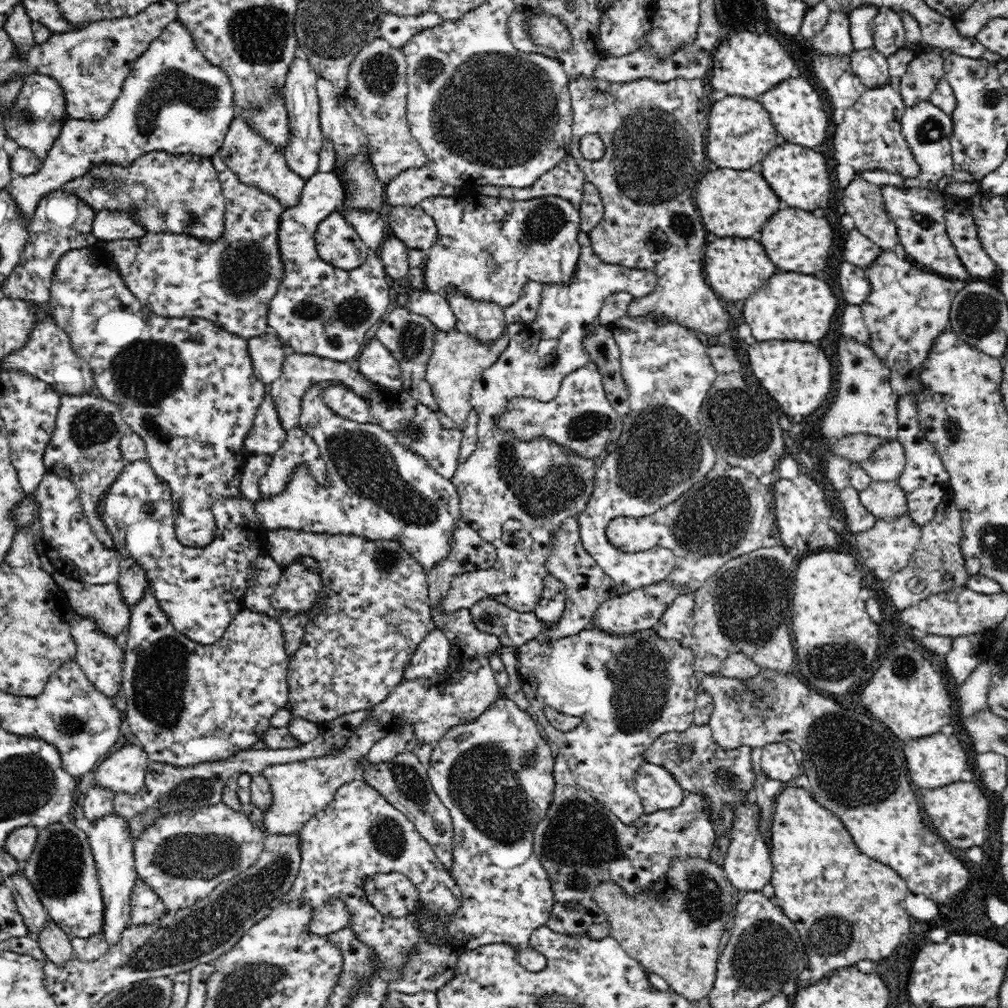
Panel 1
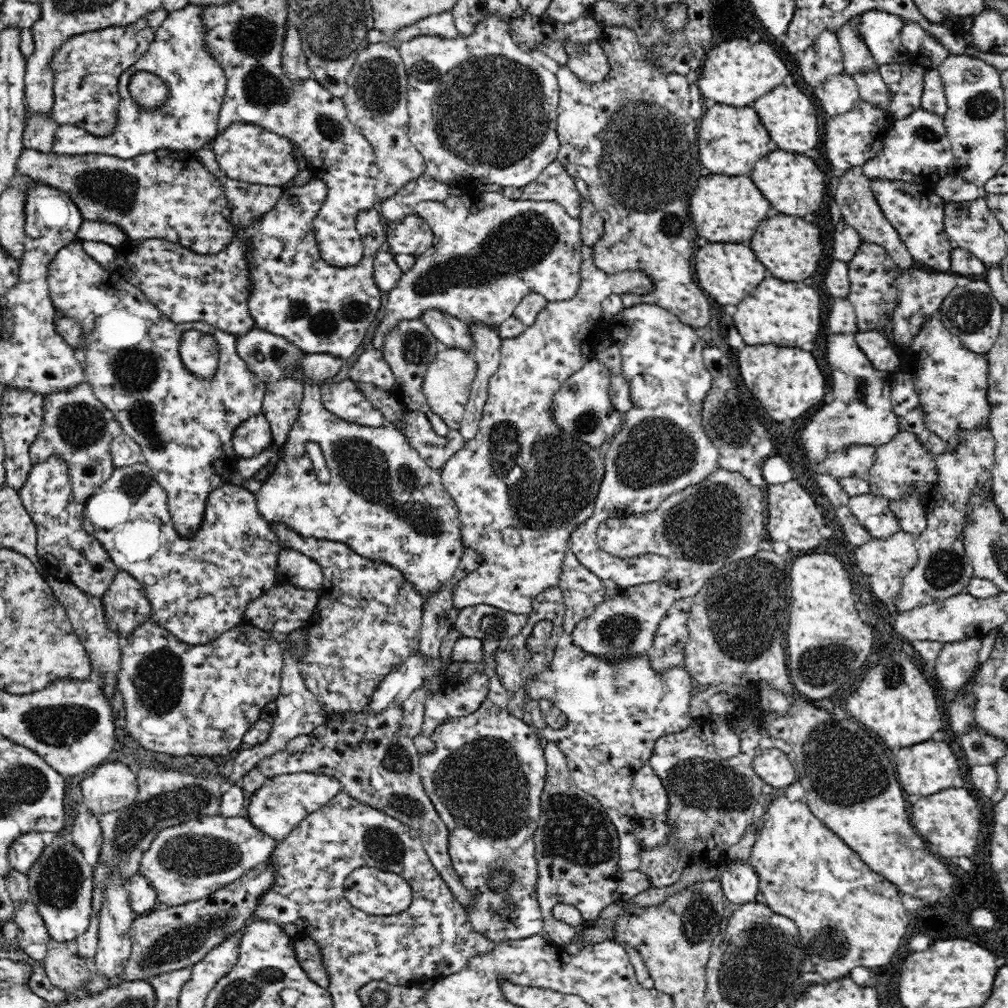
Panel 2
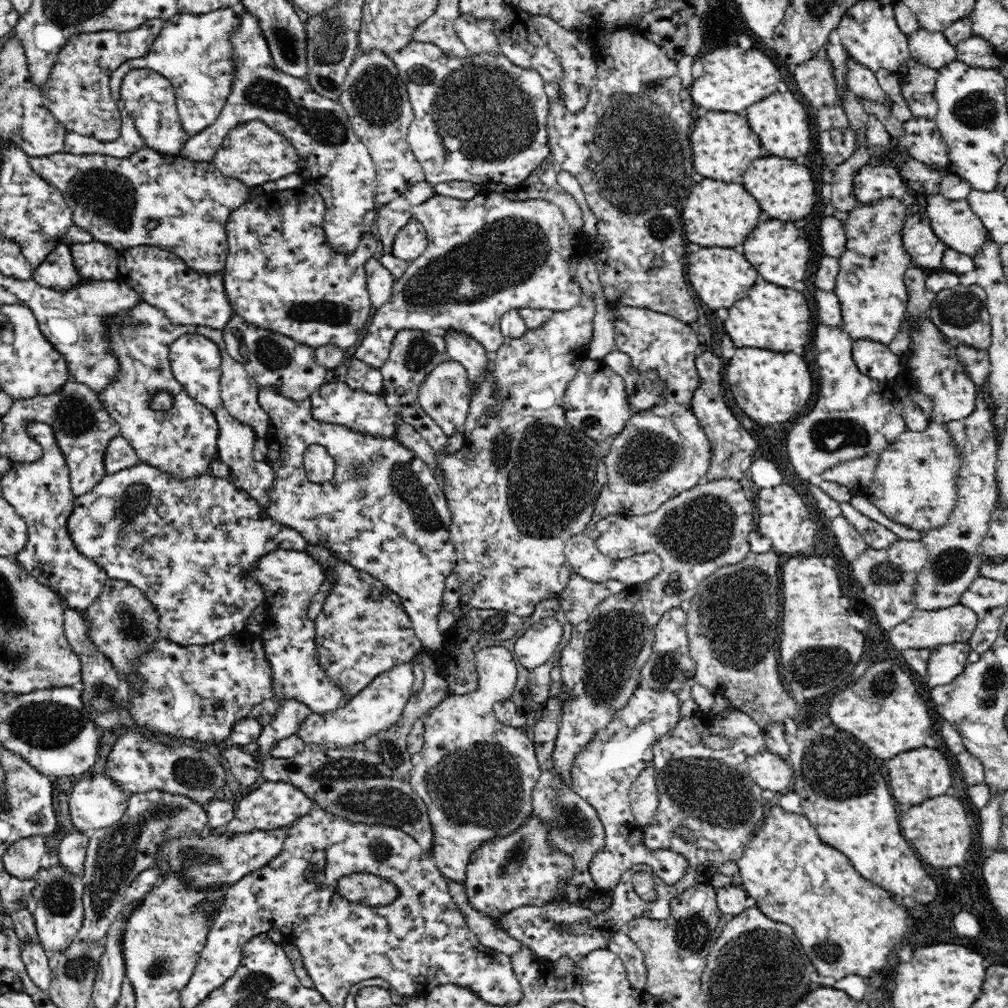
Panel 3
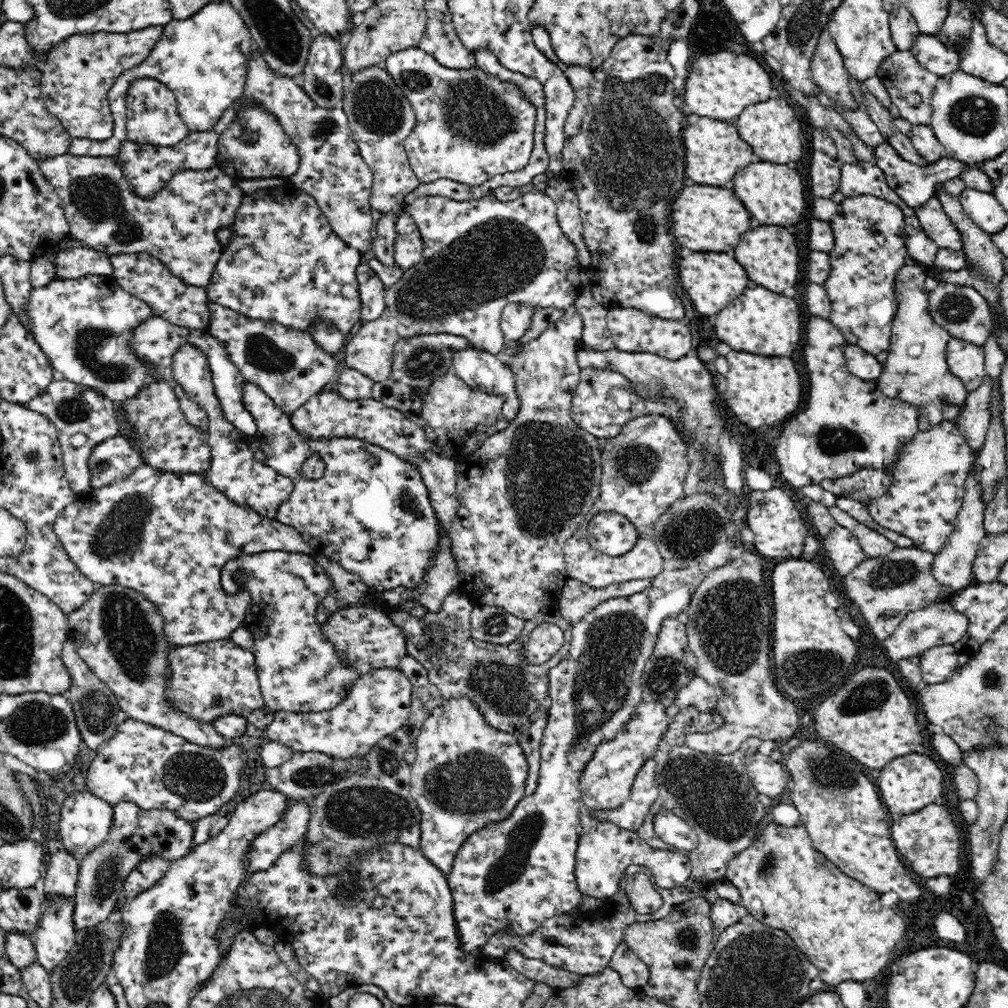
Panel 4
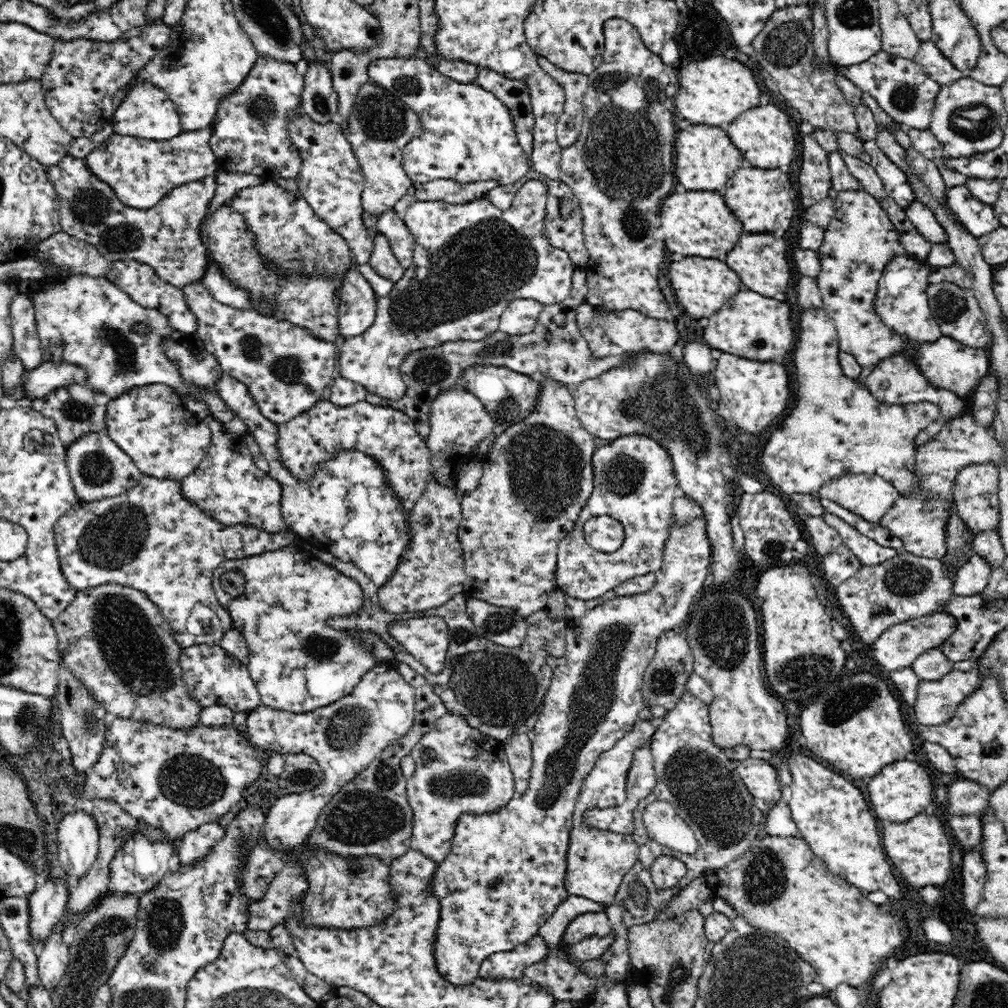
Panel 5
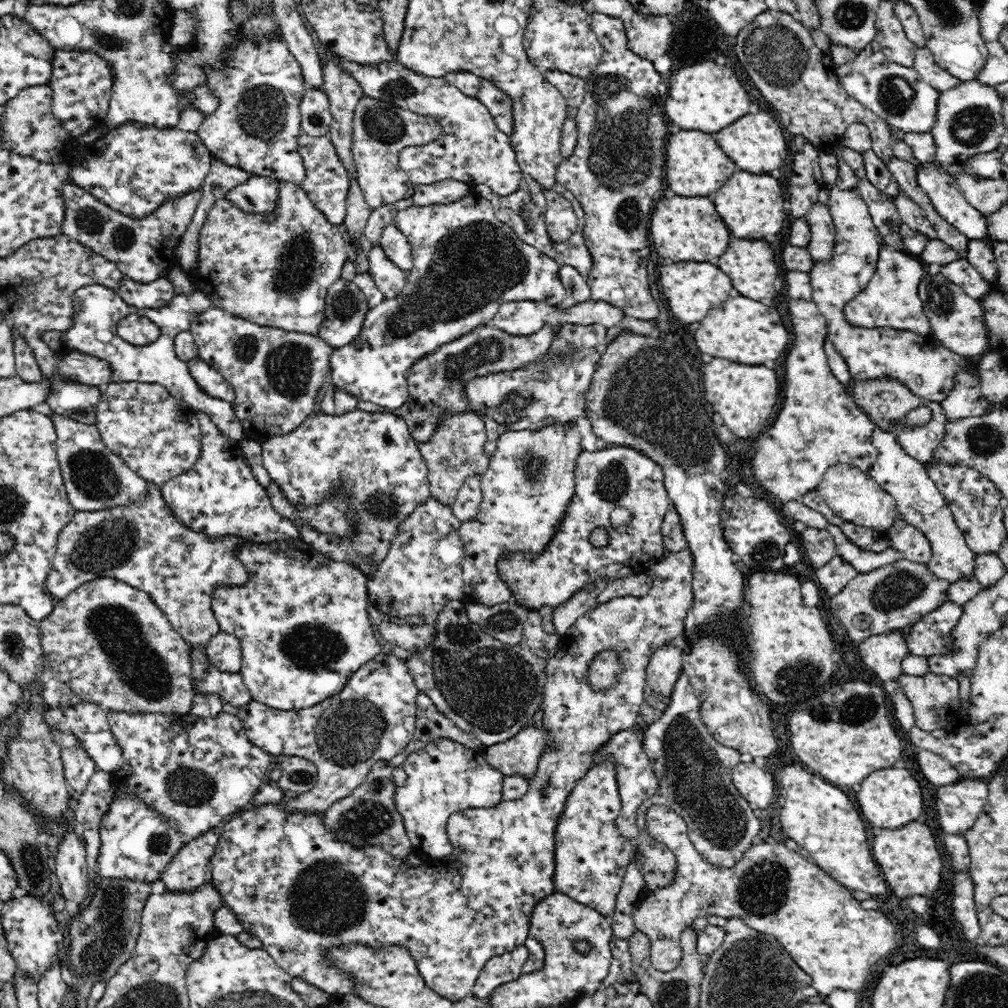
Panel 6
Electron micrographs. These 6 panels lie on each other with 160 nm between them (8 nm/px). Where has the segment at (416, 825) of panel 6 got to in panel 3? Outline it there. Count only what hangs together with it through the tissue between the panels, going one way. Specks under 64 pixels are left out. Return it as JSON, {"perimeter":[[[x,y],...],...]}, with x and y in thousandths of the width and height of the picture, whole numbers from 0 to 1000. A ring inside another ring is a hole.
{"perimeter":[[[484,641],[477,643],[472,651],[474,681],[461,689],[447,688],[432,700],[421,716],[421,740],[408,750],[408,781],[422,796],[428,820],[431,822],[431,854],[440,871],[459,875],[463,872],[463,861],[468,847],[482,835],[502,831],[514,824],[526,813],[529,806],[528,785],[537,764],[528,734],[494,713],[490,697],[500,695],[511,686],[514,658],[503,643]]]}

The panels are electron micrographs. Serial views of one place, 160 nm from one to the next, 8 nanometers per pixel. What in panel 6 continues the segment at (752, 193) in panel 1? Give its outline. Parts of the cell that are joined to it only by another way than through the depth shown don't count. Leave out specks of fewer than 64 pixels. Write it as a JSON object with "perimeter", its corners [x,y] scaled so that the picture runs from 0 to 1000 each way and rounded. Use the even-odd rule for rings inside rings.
{"perimeter":[[[669,194],[655,198],[648,206],[646,216],[646,239],[651,246],[651,257],[665,256],[668,261],[702,259],[712,263],[716,252],[725,240],[725,229],[709,207],[705,194]]]}

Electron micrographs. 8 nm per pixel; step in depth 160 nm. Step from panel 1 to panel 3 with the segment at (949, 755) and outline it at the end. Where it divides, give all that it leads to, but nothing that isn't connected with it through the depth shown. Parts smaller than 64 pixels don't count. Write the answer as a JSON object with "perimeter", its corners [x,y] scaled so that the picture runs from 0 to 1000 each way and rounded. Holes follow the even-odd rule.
{"perimeter":[[[915,740],[901,746],[893,746],[878,755],[878,758],[884,787],[889,791],[890,796],[903,796],[905,799],[915,798],[925,791],[938,788],[938,784],[944,780],[942,760],[940,760],[937,748],[931,746],[929,742]]]}

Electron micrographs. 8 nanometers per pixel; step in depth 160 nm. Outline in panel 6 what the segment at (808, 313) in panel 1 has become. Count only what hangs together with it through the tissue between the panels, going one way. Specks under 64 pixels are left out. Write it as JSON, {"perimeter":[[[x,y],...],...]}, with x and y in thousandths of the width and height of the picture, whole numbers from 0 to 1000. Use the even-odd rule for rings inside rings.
{"perimeter":[[[729,291],[714,304],[706,306],[690,325],[691,351],[704,351],[708,355],[734,357],[734,361],[766,361],[779,351],[784,343],[784,331],[776,320],[770,305],[760,304],[745,295]]]}

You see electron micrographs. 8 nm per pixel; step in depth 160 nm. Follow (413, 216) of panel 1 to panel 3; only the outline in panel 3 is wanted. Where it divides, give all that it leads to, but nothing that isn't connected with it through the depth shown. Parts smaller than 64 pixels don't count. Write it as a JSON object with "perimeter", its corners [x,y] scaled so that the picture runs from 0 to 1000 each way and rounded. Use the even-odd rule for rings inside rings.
{"perimeter":[[[408,215],[390,239],[388,252],[399,259],[414,258],[425,244],[424,230],[414,216]]]}

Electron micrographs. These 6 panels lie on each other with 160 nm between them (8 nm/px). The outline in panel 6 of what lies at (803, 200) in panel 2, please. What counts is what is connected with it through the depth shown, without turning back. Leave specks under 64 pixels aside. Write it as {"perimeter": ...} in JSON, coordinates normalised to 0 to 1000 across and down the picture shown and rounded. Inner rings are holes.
{"perimeter":[[[729,171],[717,187],[705,194],[709,207],[717,215],[725,232],[740,238],[758,237],[762,232],[772,232],[778,224],[780,210],[776,208],[776,187],[774,181],[758,172]]]}

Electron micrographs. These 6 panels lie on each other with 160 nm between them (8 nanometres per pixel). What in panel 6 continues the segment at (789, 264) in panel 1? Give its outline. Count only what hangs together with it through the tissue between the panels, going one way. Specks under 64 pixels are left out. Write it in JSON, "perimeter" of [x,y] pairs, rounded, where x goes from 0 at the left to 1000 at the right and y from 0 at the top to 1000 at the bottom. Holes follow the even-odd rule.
{"perimeter":[[[725,233],[725,240],[721,249],[718,250],[718,254],[713,257],[712,264],[725,275],[731,292],[754,299],[767,298],[774,290],[772,274],[774,274],[775,267],[770,260],[770,252],[768,252],[766,244],[762,240],[758,240],[758,237],[740,238],[737,235]]]}

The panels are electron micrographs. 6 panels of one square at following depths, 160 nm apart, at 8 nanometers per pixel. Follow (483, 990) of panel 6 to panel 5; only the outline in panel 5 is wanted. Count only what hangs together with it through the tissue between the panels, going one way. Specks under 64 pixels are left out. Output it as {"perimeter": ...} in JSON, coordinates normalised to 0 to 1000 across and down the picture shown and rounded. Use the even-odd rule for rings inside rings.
{"perimeter":[[[532,928],[508,942],[490,944],[484,950],[480,950],[474,969],[519,971],[520,961],[527,956],[536,954],[543,946],[542,935],[538,930]]]}

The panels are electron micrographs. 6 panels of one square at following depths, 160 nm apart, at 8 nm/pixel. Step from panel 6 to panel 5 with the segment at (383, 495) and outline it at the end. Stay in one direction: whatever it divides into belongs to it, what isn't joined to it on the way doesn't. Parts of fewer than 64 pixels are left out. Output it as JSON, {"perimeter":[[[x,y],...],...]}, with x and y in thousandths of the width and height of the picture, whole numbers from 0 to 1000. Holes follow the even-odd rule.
{"perimeter":[[[315,398],[290,417],[276,423],[276,443],[280,457],[298,478],[308,478],[319,458],[329,456],[337,446],[367,449],[382,466],[385,482],[405,501],[410,501],[421,488],[428,469],[428,448],[416,432],[412,418],[396,406],[358,398],[349,402],[333,402]]]}

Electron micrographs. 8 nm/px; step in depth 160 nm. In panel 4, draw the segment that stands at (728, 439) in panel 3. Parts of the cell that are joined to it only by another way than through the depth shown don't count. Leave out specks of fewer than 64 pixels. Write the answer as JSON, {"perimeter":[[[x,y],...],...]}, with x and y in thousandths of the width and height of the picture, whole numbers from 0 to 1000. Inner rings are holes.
{"perimeter":[[[579,343],[573,349],[573,358],[576,367],[589,365],[619,372],[632,392],[640,397],[647,396],[648,400],[656,398],[671,400],[672,411],[675,411],[679,425],[685,428],[686,440],[688,440],[685,448],[686,462],[678,478],[679,492],[687,492],[688,489],[706,489],[716,492],[722,490],[715,471],[714,442],[712,442],[713,433],[718,427],[718,417],[714,413],[708,413],[711,387],[708,387],[708,377],[704,367],[698,363],[692,353],[683,353],[668,358],[645,350],[617,349],[611,345],[594,348]]]}

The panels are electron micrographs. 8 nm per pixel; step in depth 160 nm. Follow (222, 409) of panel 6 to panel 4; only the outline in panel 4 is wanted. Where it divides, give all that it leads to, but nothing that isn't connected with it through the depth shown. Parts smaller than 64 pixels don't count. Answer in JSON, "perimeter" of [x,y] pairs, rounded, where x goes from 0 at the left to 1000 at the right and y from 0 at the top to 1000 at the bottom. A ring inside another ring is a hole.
{"perimeter":[[[87,273],[73,278],[58,276],[46,284],[32,286],[25,308],[30,314],[30,327],[35,338],[46,349],[56,369],[63,373],[63,377],[87,383],[113,401],[129,397],[141,384],[156,378],[148,373],[148,365],[144,365],[143,359],[135,355],[131,350],[133,346],[129,344],[133,327],[145,314],[155,313],[155,309],[122,287],[112,273]]]}

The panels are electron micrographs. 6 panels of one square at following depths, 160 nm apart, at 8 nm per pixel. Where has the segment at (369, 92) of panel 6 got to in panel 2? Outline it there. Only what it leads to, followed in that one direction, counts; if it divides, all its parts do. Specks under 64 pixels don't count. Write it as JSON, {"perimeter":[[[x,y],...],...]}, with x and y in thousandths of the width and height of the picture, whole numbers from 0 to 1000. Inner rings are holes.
{"perimeter":[[[492,15],[480,16],[469,33],[463,37],[453,33],[450,37],[414,36],[409,40],[395,44],[396,52],[400,57],[402,69],[404,70],[404,108],[406,111],[406,138],[409,144],[416,149],[423,161],[422,172],[431,179],[435,179],[446,186],[469,186],[480,183],[494,183],[511,187],[520,187],[534,177],[534,174],[546,163],[555,159],[557,147],[554,136],[554,100],[556,86],[550,71],[542,68],[536,62],[530,59],[526,50],[516,46],[508,37],[506,22],[497,21]]]}

